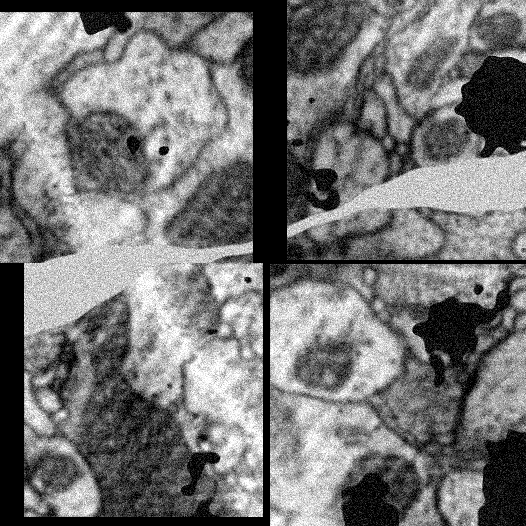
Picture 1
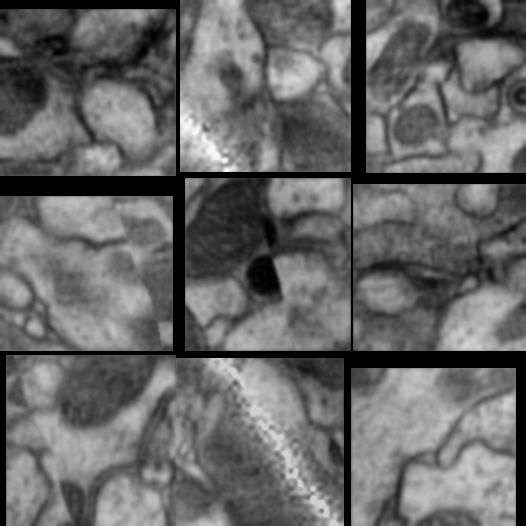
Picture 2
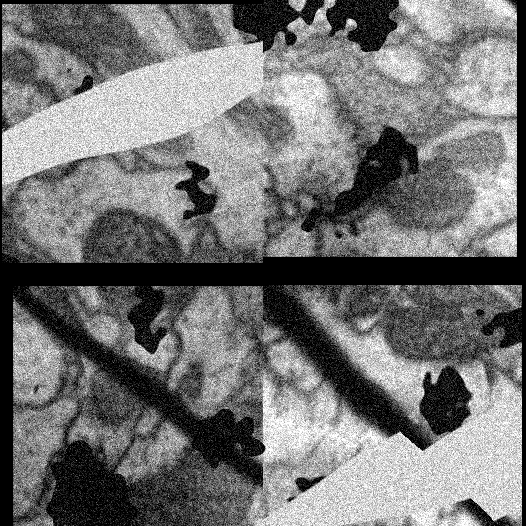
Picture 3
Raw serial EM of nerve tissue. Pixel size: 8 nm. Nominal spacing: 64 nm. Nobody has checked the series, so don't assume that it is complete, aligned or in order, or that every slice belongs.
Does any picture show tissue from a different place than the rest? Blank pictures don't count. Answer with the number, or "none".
none

